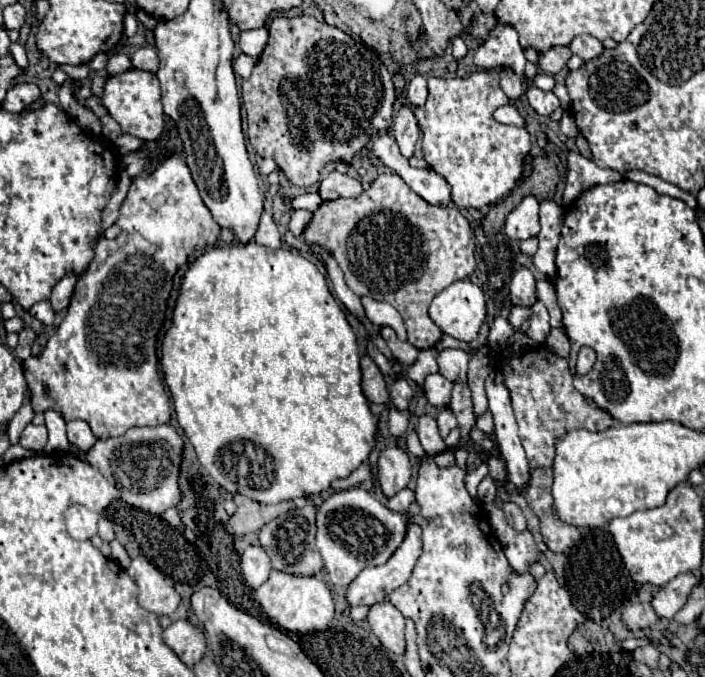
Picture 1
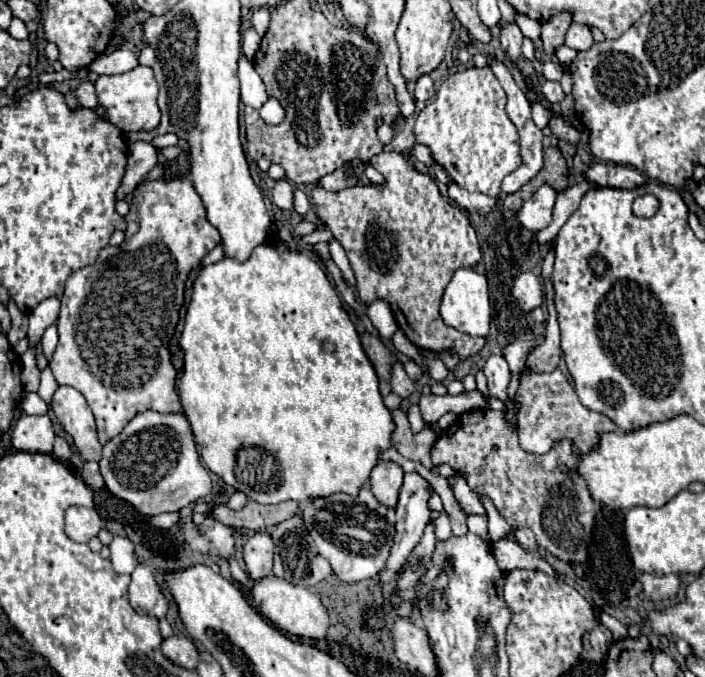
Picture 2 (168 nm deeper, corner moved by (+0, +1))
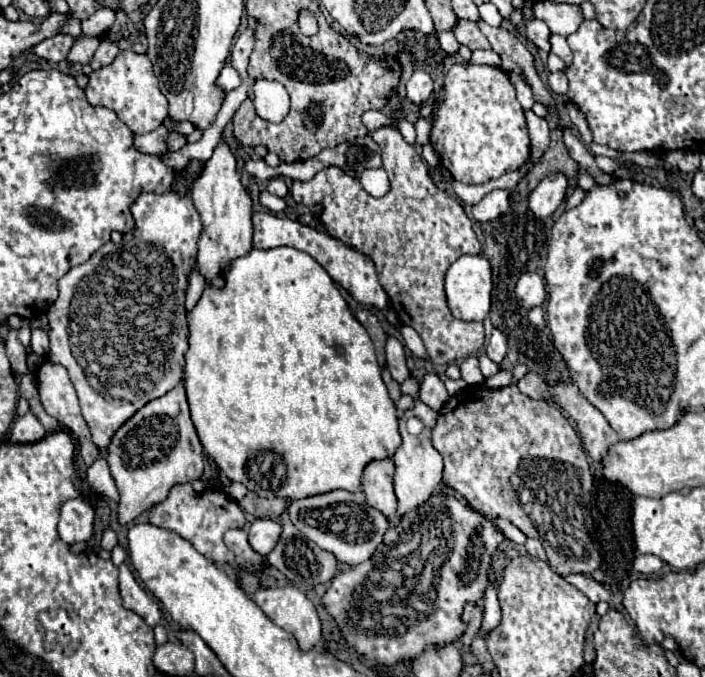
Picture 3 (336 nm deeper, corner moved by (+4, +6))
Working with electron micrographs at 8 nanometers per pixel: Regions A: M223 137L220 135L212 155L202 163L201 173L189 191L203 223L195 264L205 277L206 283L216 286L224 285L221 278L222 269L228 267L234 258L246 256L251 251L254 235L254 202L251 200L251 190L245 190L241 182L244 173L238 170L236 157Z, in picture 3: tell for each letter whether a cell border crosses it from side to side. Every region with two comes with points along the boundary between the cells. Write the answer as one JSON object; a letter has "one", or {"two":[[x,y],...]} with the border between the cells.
{"A":"one"}

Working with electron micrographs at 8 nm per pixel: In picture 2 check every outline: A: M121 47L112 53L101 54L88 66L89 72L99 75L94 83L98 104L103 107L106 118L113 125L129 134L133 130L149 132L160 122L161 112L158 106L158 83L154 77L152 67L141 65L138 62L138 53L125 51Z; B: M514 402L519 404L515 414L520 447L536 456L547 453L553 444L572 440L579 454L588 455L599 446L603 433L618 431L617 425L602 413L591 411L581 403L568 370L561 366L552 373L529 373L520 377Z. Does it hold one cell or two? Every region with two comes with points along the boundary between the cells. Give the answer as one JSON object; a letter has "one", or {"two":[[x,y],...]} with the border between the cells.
{"A":{"two":[[140,64],[118,74],[102,74],[99,76]]},"B":"one"}

